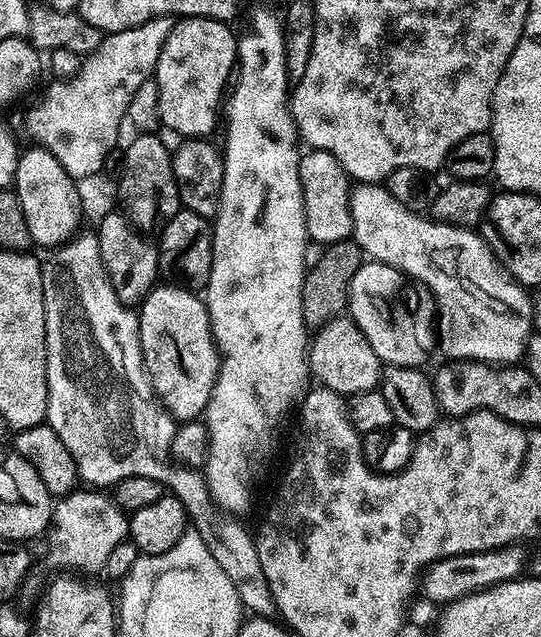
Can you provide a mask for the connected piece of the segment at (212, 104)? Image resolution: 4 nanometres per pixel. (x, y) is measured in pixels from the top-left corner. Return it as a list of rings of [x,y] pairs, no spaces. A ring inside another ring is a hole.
[[[180,17],[165,36],[153,75],[159,89],[159,121],[180,139],[206,139],[220,121],[221,103],[237,66],[237,34],[231,28],[215,18]]]

